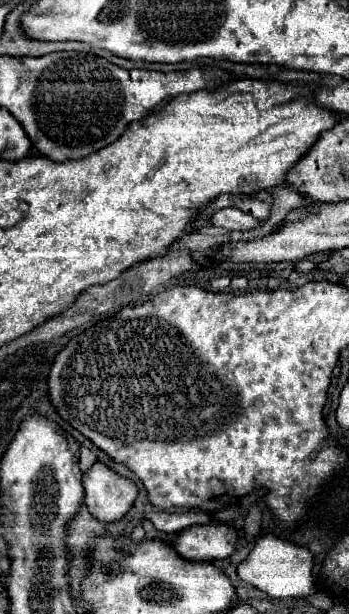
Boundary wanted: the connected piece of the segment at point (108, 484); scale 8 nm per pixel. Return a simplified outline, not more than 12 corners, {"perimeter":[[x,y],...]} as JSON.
{"perimeter":[[99,460],[83,474],[89,512],[101,522],[123,518],[135,482]]}

